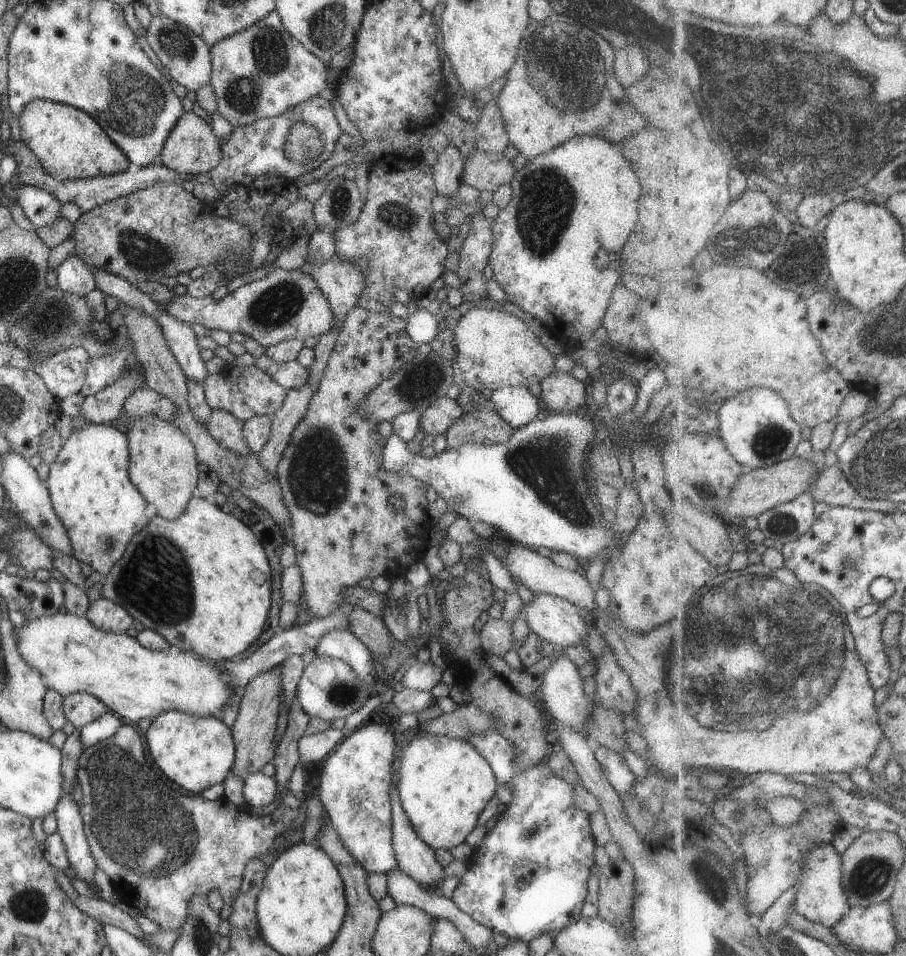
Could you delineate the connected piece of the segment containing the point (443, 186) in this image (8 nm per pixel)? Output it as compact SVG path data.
M448 144L445 151L436 156L436 163L431 169L437 196L452 198L461 184L463 165L464 158L460 150L451 144Z

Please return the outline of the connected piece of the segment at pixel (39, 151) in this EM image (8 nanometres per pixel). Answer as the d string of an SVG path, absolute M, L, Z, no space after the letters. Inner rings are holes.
M31 99L18 115L20 137L38 158L40 165L58 181L107 176L131 168L123 151L105 134L89 114L71 105L45 99Z

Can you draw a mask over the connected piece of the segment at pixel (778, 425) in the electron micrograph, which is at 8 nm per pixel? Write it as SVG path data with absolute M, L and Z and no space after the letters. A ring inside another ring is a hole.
M753 387L736 394L729 402L721 402L720 432L729 452L745 469L767 467L792 459L801 442L802 426L793 418L788 402L767 387Z

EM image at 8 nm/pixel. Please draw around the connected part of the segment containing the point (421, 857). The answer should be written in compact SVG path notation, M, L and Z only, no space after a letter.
M396 743L396 752L394 753L394 759L392 762L392 785L389 789L390 805L391 805L391 818L392 818L392 849L394 852L395 860L397 861L397 868L406 875L409 875L419 886L427 887L427 885L439 884L445 877L443 873L443 867L437 862L432 847L426 845L415 834L413 827L409 824L401 803L399 795L396 789L396 766L399 764L400 759L400 747Z

